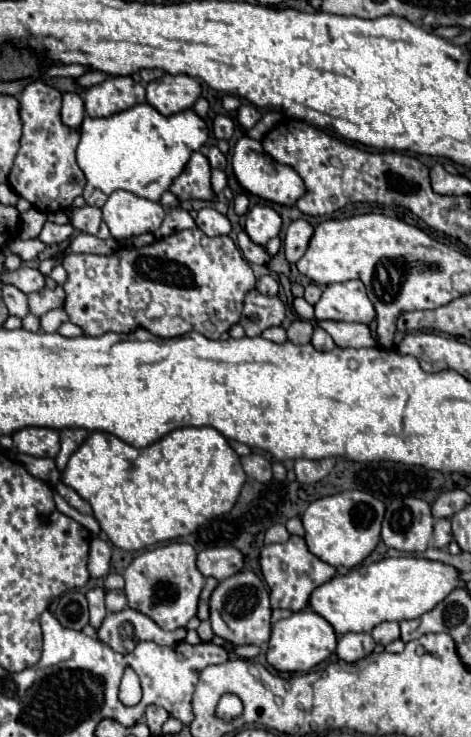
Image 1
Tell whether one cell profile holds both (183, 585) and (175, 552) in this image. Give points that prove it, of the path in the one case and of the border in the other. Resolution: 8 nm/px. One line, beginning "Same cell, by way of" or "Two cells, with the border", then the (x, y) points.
Same cell, by way of (177, 568)

